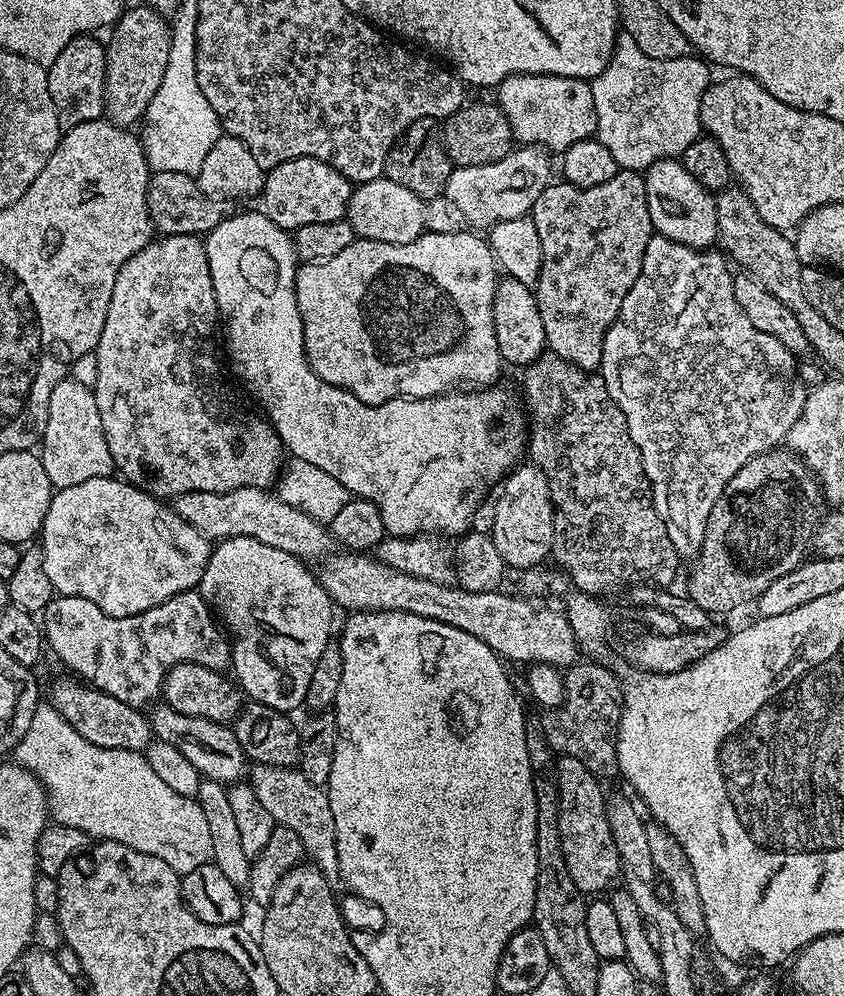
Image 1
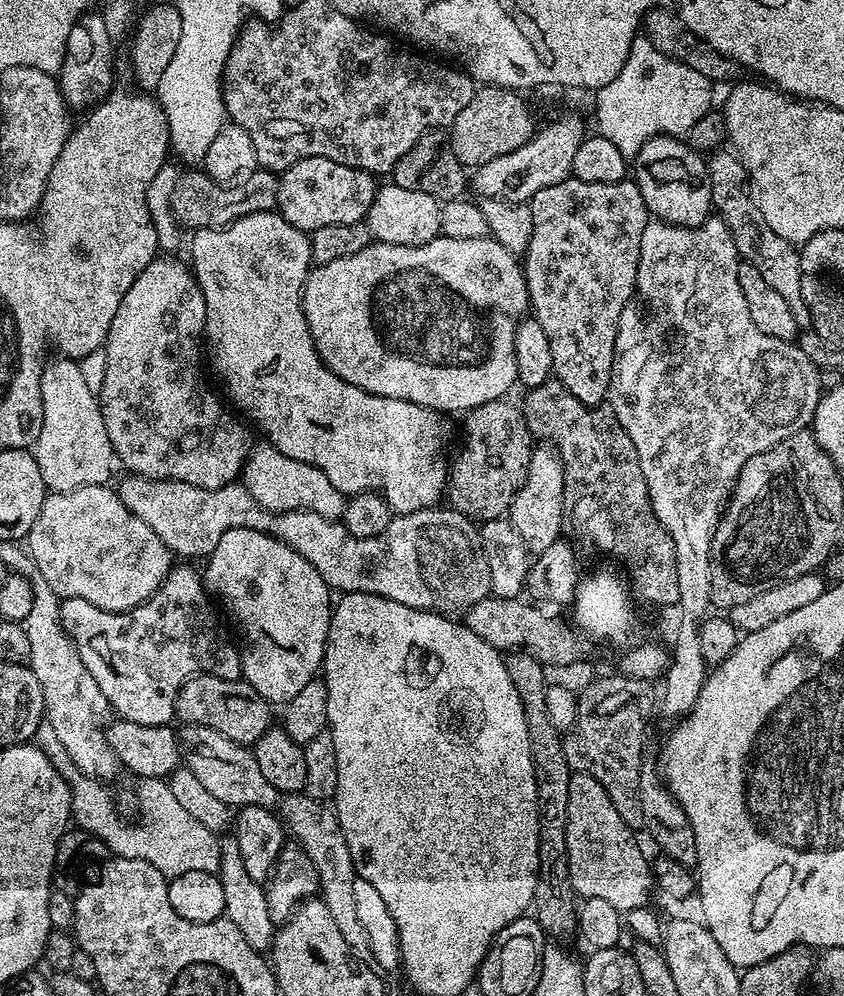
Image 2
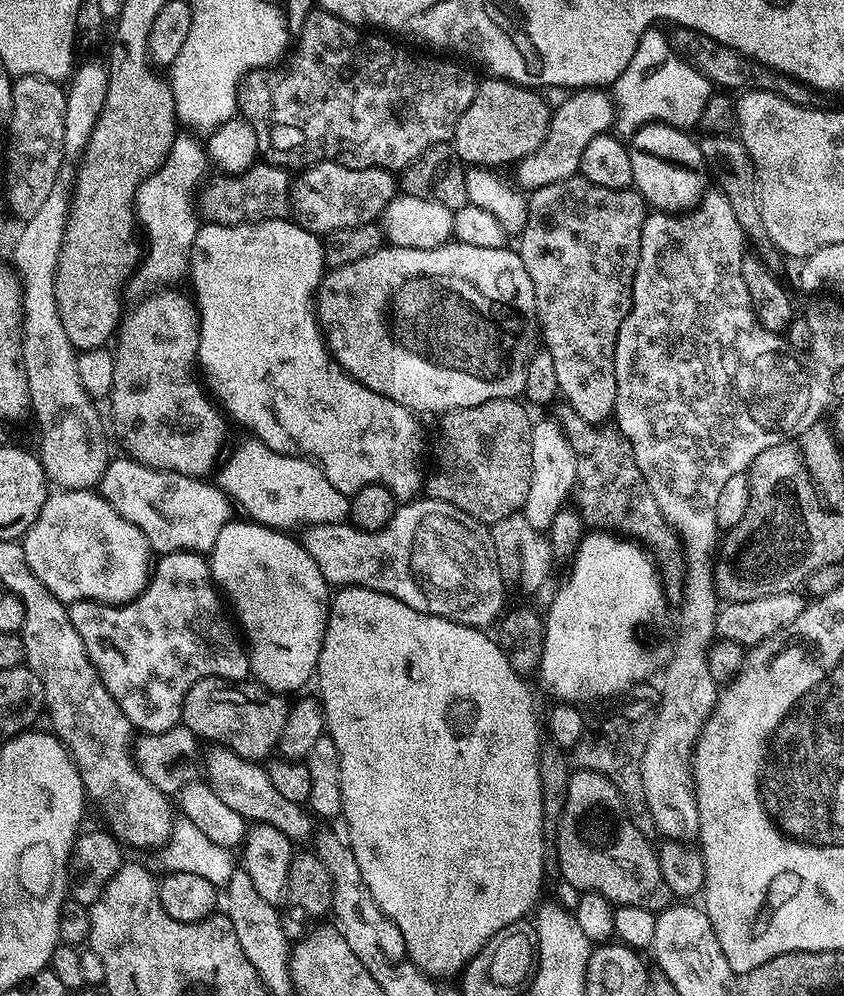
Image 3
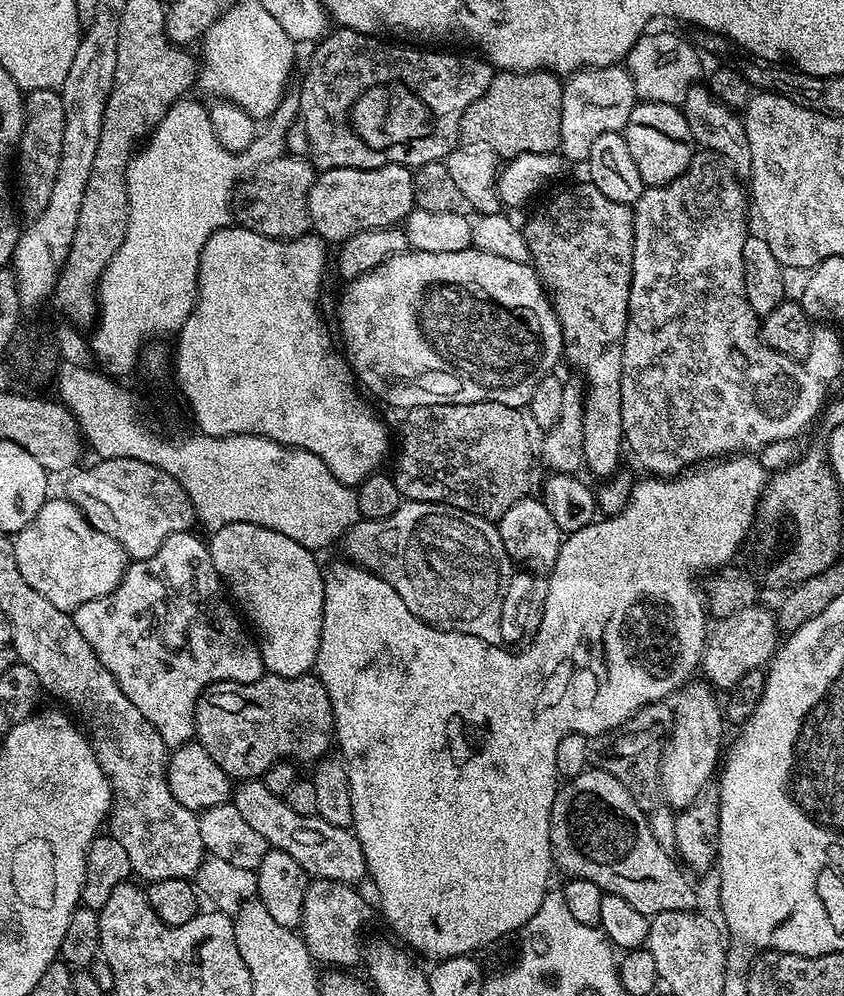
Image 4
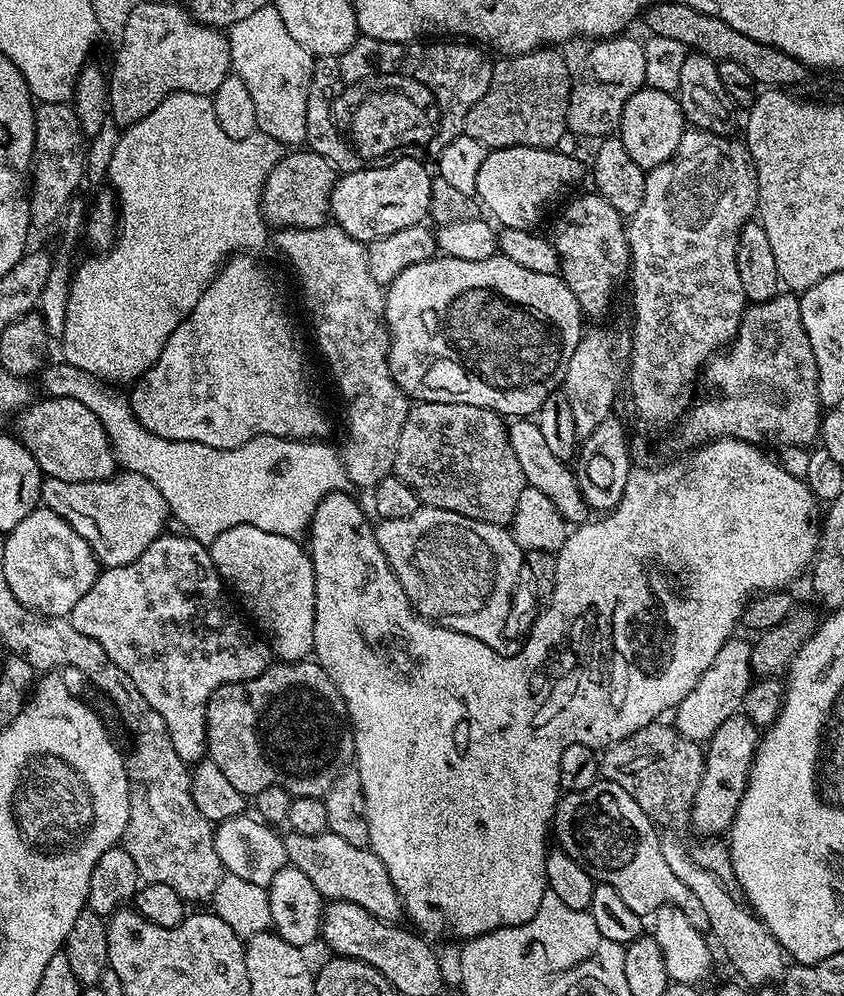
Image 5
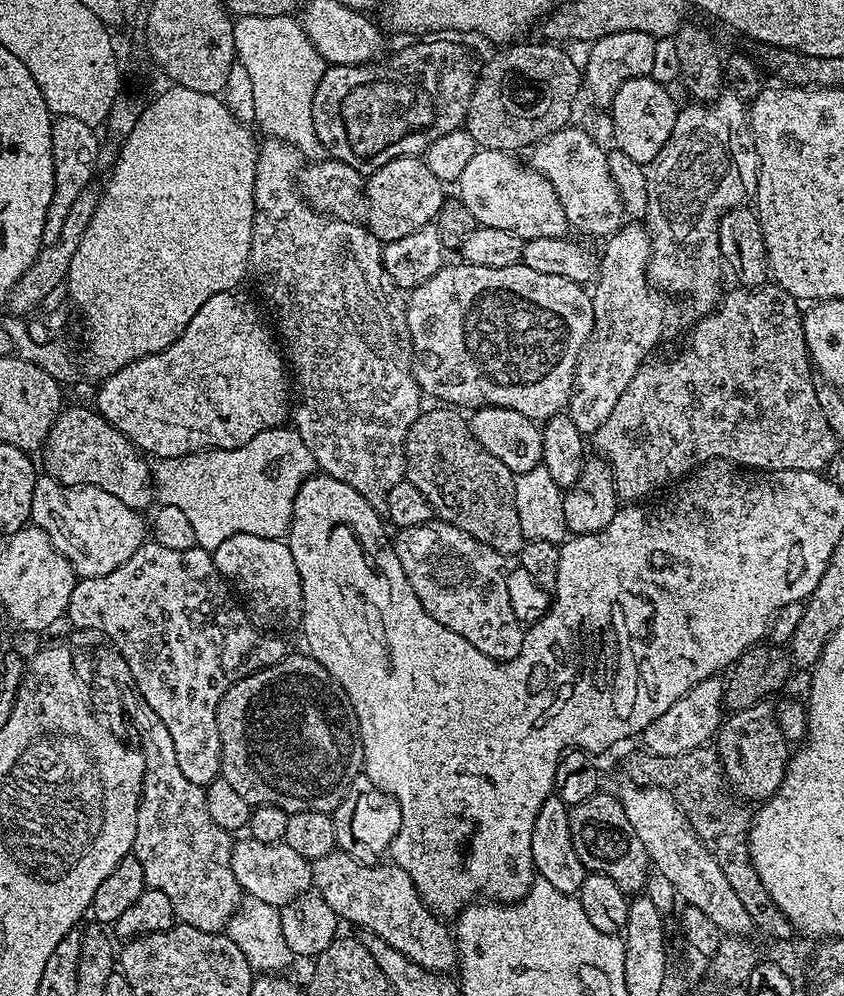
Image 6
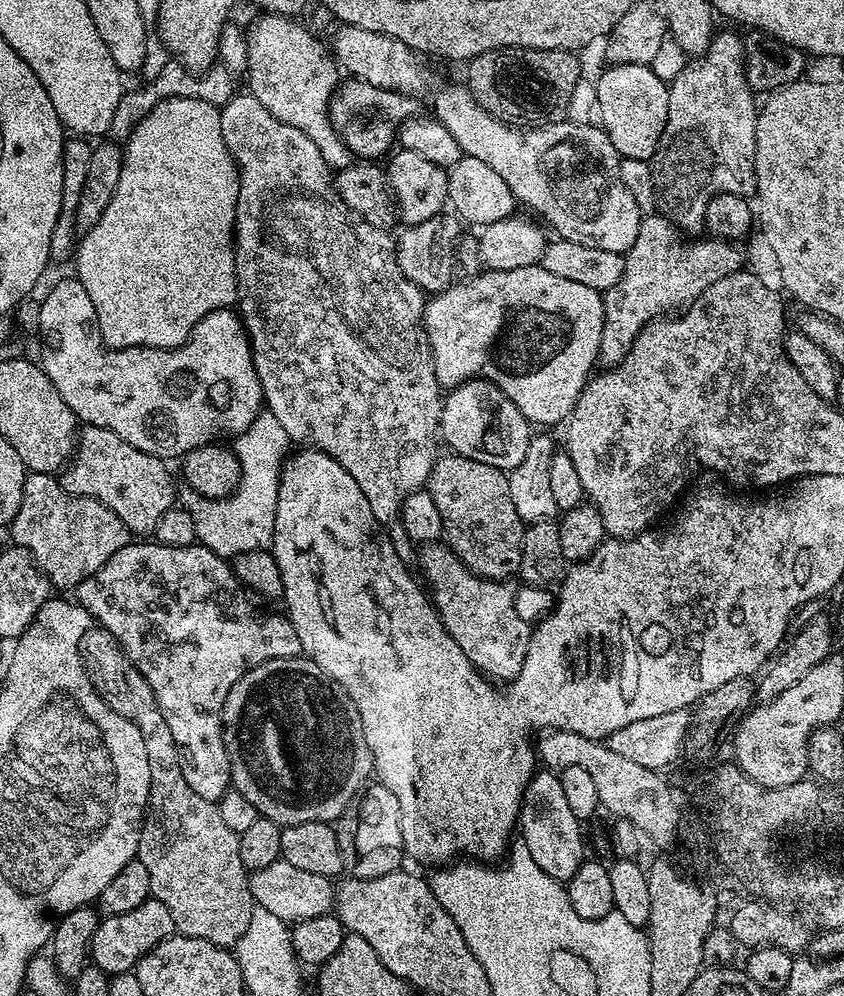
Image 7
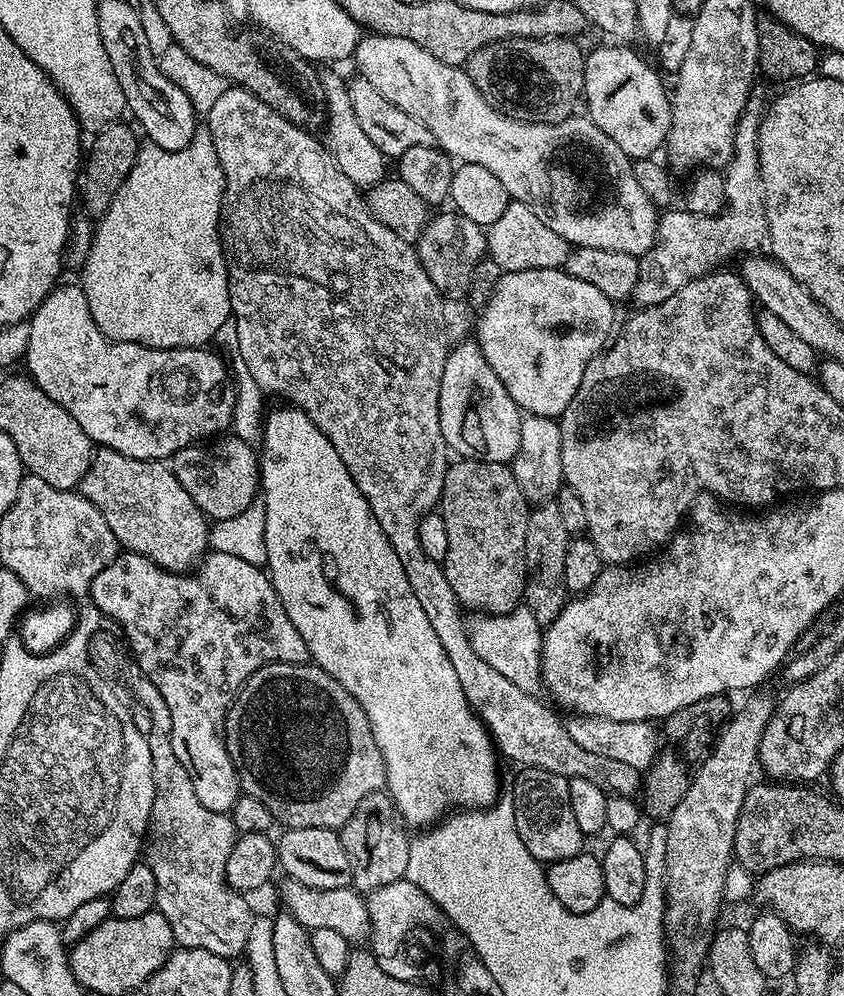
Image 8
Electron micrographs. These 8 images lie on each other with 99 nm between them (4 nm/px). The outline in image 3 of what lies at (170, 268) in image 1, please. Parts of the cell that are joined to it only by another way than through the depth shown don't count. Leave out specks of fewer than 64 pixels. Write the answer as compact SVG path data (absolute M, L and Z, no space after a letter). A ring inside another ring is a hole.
M158 290L148 294L129 316L127 313L121 319L114 347L114 386L110 397L112 424L116 427L121 446L128 451L125 453L131 459L151 468L203 477L206 474L204 472L215 467L214 460L221 457L225 417L206 395L194 371L196 346L200 337L196 305L189 297L187 300L182 293L176 291L180 290Z

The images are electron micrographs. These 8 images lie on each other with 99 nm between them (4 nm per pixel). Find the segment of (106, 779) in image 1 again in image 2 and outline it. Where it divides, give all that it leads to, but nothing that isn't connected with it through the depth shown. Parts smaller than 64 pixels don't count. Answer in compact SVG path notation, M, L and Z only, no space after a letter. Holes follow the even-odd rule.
M47 722L40 725L34 737L35 743L50 758L72 790L72 820L77 829L90 832L107 846L112 856L138 858L150 862L166 877L178 874L190 874L190 870L203 872L220 871L220 841L217 833L211 832L202 822L194 819L178 803L174 794L170 794L167 779L140 780L136 788L136 808L140 811L137 824L123 824L116 808L112 805L112 796L101 781L92 776L83 776L76 771L72 759L66 754L62 742L54 734Z

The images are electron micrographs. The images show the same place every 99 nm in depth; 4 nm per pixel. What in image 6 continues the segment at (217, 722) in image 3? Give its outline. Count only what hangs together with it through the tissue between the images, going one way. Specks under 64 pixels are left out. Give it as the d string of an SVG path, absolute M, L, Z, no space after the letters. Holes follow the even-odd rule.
M289 654L276 664L242 678L237 684L230 686L230 690L226 690L222 702L218 702L218 714L216 717L218 718L218 738L222 746L220 776L226 782L230 782L230 786L234 786L234 790L238 790L238 794L242 794L242 798L246 798L246 802L253 806L269 804L270 806L278 806L289 814L301 812L302 810L318 810L319 812L331 814L335 812L338 802L342 802L350 782L354 782L354 778L361 775L364 767L364 751L360 741L360 727L356 724L356 715L352 709L350 698L346 694L346 690L342 690L339 682L313 656Z

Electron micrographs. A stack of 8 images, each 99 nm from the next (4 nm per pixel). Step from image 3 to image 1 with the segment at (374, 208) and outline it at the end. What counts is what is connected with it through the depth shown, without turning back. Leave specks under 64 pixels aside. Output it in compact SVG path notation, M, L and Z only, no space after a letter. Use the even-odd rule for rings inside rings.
M294 158L290 162L282 162L278 166L267 169L264 177L262 211L279 228L295 230L302 226L310 226L310 222L338 222L348 215L348 203L352 197L352 181L348 180L334 166L322 162L318 158Z

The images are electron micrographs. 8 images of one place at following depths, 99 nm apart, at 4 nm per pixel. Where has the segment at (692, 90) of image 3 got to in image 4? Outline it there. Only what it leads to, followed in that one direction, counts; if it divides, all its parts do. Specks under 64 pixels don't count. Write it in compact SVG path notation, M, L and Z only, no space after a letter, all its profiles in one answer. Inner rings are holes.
M645 31L626 57L626 67L632 75L634 90L641 101L683 105L686 94L690 94L690 90L697 87L701 53L693 41L691 44L672 32L652 31Z

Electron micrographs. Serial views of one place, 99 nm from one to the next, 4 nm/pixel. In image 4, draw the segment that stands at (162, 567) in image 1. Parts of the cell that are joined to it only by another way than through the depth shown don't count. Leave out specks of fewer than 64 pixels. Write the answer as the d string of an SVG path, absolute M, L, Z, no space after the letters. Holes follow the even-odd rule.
M49 498L44 501L42 510L20 532L15 533L14 558L18 562L18 574L30 586L30 590L38 590L46 602L58 606L58 610L73 613L82 602L90 602L94 598L102 598L119 586L124 570L130 563L130 557L124 552L124 547L110 534L98 530L80 513L80 508L63 498Z

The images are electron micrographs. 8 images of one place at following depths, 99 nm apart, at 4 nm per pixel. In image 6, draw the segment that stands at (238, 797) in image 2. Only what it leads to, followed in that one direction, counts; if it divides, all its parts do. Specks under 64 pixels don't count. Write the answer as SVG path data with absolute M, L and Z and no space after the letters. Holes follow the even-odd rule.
M328 852L311 861L315 891L341 920L349 920L365 933L382 938L394 950L406 954L410 962L431 972L448 974L457 967L456 941L443 919L422 902L410 874L394 862L359 864L350 854Z

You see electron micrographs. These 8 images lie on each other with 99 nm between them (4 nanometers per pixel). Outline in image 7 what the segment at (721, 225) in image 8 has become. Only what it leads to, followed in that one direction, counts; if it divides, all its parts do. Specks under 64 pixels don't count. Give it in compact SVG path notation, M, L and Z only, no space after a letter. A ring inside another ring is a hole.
M641 215L638 238L634 238L634 246L623 253L622 274L616 285L603 293L604 329L598 357L601 365L618 366L640 331L652 321L692 304L697 296L714 286L718 278L726 278L726 274L734 274L745 267L744 252L737 241L696 239L700 238L685 238L680 229L662 215Z

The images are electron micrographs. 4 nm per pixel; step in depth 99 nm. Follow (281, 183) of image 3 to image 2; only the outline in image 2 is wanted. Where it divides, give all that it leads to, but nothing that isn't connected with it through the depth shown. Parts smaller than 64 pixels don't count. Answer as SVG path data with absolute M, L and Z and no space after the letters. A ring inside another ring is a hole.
M188 170L176 183L172 195L172 214L185 229L214 228L232 224L240 216L271 212L275 209L277 198L278 176L274 172L258 170L250 174L247 184L239 188L223 188L221 184L215 184L207 172Z

